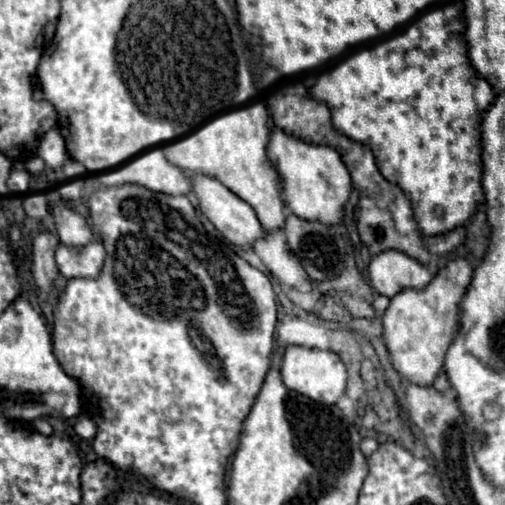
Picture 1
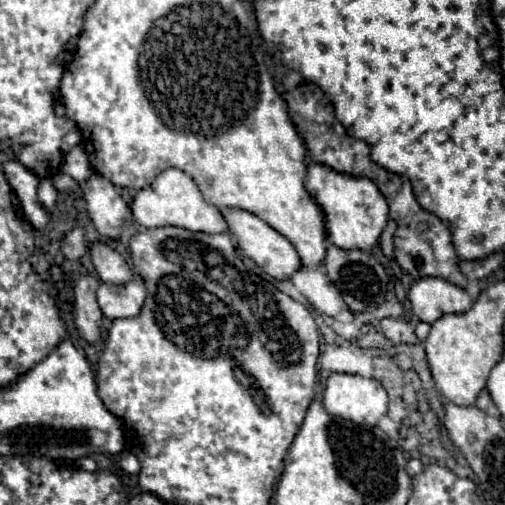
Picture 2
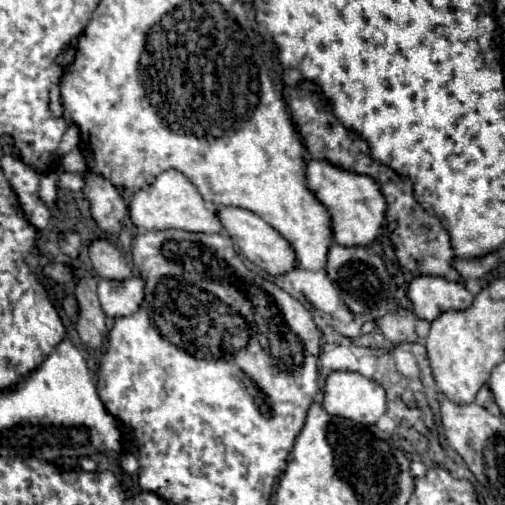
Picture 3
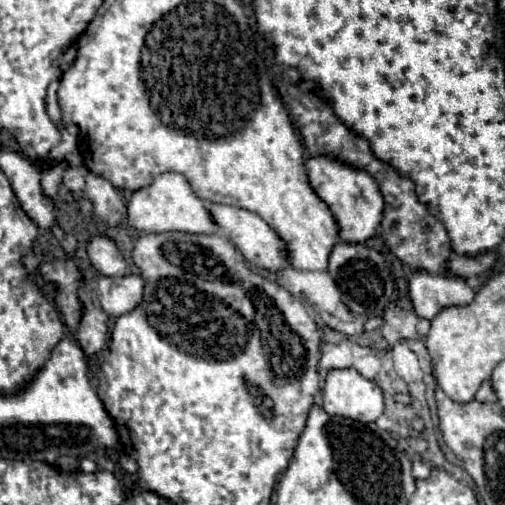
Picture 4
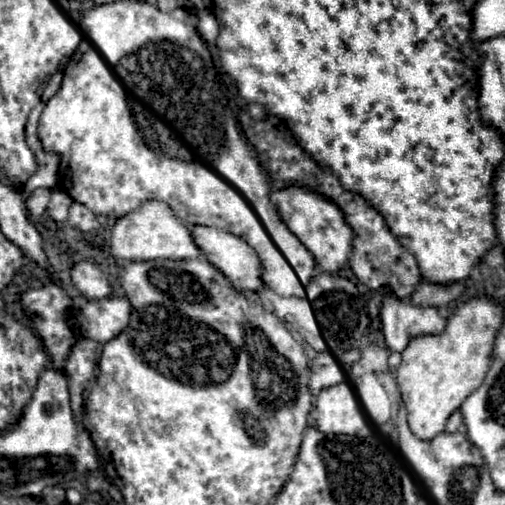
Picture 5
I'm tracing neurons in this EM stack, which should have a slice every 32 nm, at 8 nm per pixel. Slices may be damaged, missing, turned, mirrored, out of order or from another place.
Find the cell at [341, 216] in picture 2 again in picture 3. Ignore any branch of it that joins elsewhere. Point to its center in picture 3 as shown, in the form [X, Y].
[358, 209]

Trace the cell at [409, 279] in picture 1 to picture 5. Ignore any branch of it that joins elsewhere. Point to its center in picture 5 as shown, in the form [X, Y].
[401, 321]

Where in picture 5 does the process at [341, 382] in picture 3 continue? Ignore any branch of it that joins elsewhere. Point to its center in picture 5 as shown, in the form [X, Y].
[343, 411]

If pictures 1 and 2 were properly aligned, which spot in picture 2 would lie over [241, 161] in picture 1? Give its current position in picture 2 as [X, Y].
[279, 197]

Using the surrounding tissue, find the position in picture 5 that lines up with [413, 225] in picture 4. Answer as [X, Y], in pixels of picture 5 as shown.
[385, 257]

